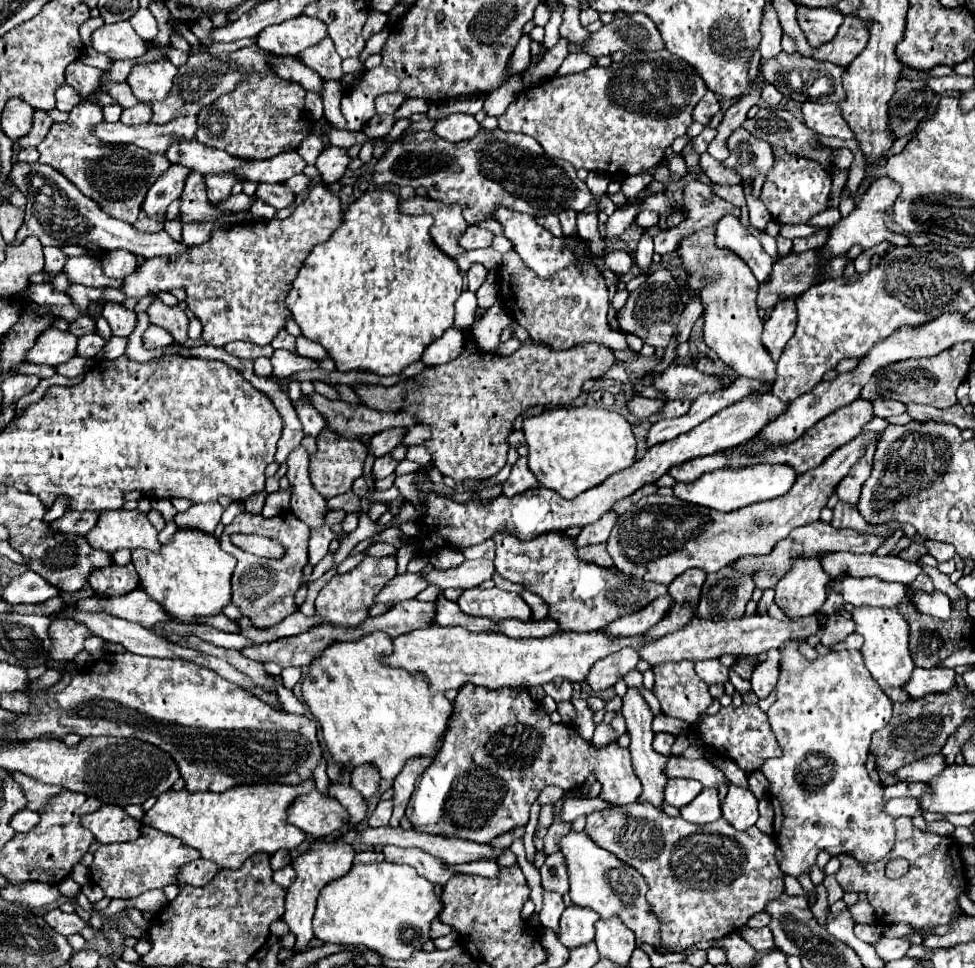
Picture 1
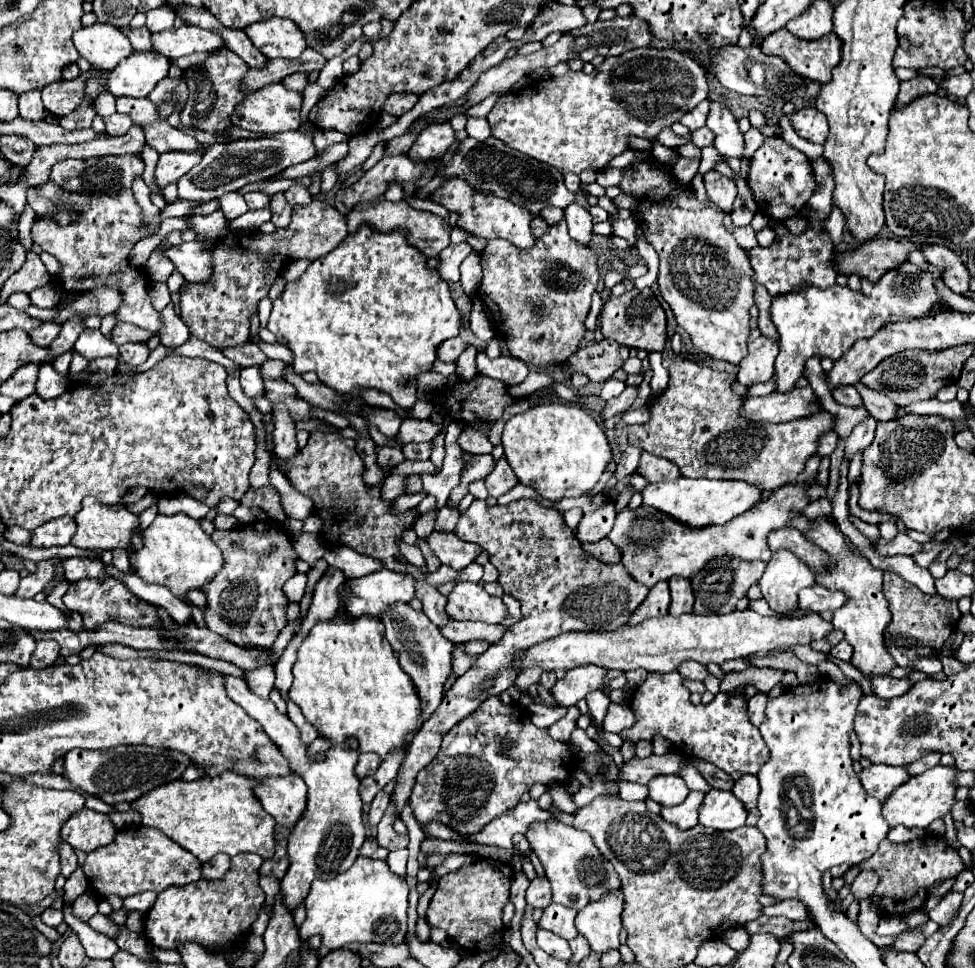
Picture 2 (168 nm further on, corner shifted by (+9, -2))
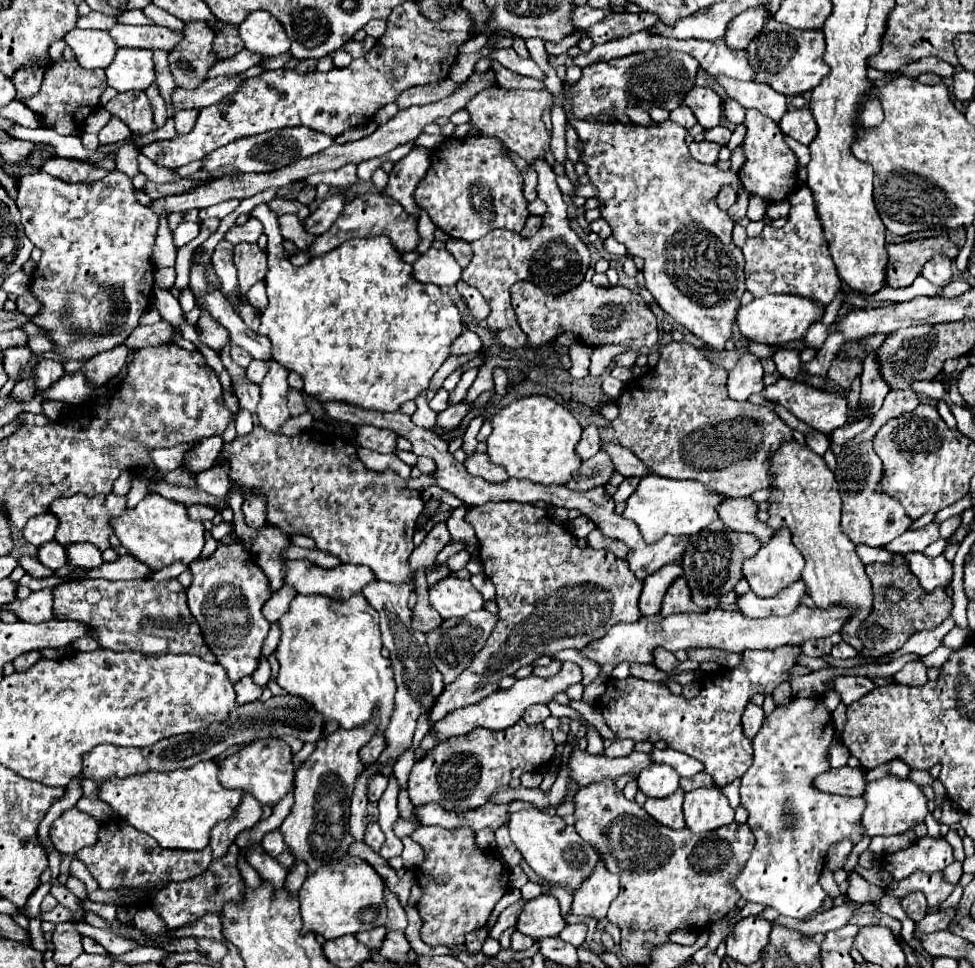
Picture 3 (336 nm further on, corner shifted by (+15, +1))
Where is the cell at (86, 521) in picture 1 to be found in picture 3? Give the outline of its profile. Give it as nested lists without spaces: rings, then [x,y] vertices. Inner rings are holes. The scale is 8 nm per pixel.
[[[43,513],[41,517],[31,517],[23,529],[23,537],[25,541],[41,547],[47,541],[53,541],[55,531],[57,531],[57,517],[53,517],[53,513]]]

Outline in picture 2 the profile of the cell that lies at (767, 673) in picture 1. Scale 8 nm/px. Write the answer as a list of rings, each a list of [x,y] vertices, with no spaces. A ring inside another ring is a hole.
[[[759,692],[757,696],[753,696],[749,700],[749,722],[753,726],[759,726],[765,718],[765,704],[767,704],[767,696],[763,692]]]

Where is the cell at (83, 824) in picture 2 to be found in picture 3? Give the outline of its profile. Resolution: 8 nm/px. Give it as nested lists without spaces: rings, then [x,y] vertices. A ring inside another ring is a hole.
[[[71,807],[51,825],[51,841],[59,853],[75,855],[79,849],[97,843],[99,829],[95,817]]]

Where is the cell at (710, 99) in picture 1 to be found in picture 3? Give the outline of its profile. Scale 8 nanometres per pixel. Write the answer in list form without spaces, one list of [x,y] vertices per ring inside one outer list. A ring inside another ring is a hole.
[[[677,107],[675,111],[671,111],[671,121],[685,127],[685,129],[689,129],[689,127],[693,127],[697,123],[695,117],[693,117],[693,111],[685,109],[685,107]]]

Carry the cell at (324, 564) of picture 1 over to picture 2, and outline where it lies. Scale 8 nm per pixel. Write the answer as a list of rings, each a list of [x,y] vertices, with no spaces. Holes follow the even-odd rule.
[[[295,574],[295,576],[283,586],[283,594],[287,596],[289,602],[301,602],[303,592],[305,592],[305,584],[307,584],[307,574]]]

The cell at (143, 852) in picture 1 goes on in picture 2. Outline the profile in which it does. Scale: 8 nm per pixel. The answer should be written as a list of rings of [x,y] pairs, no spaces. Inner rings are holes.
[[[131,826],[123,828],[115,834],[115,840],[99,850],[87,854],[83,872],[89,878],[91,890],[103,898],[107,894],[117,894],[121,898],[137,894],[137,892],[163,892],[175,884],[191,884],[201,878],[201,862],[163,836],[157,828],[147,826]]]

